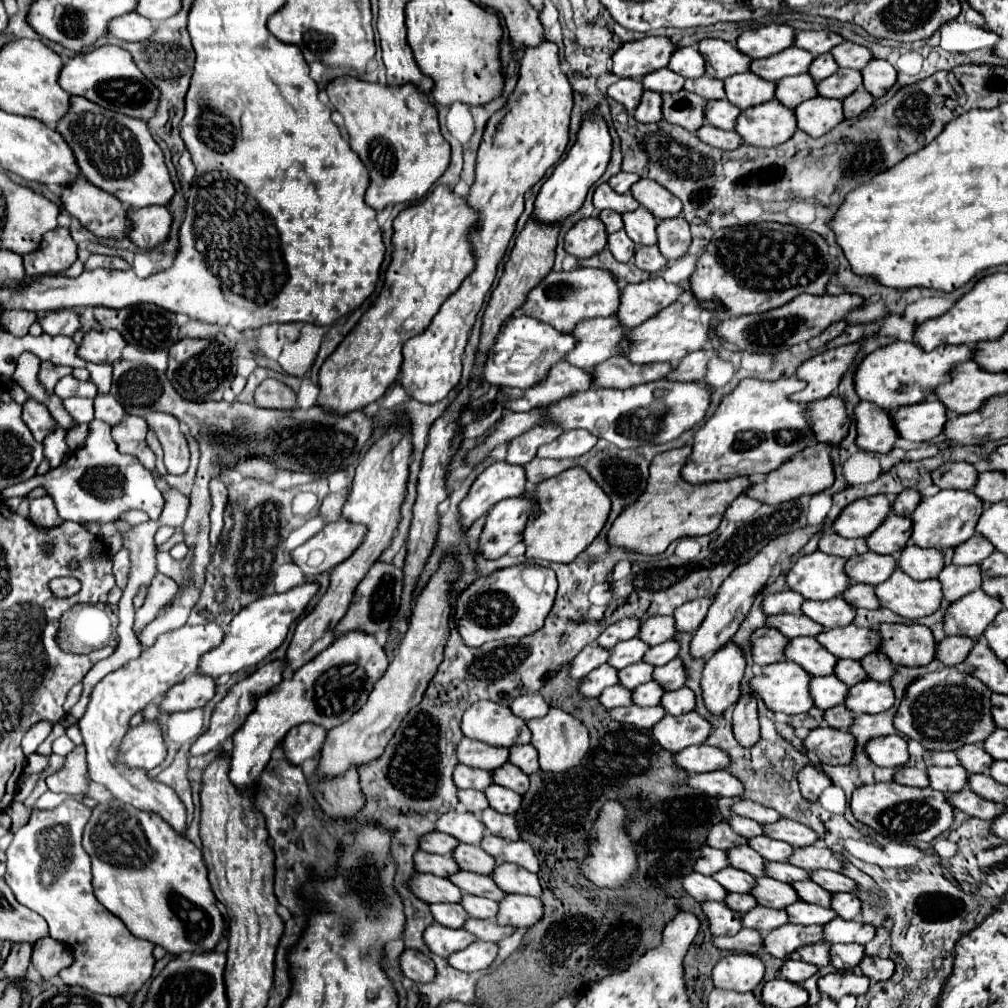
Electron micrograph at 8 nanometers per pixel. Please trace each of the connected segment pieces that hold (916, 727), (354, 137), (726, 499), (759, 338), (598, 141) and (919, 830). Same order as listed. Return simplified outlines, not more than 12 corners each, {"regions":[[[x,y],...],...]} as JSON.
{"regions":[[[946,666],[910,684],[894,716],[926,750],[996,728],[978,678]],[[412,84],[326,92],[368,168],[366,204],[424,198],[450,164]],[[690,446],[658,454],[608,542],[662,554],[714,532],[748,476],[686,484]],[[858,294],[796,296],[720,322],[738,350],[778,354],[864,304]],[[584,116],[576,144],[542,184],[532,218],[562,224],[604,174],[612,138]],[[858,786],[860,824],[906,844],[934,840],[954,810],[942,792]]]}

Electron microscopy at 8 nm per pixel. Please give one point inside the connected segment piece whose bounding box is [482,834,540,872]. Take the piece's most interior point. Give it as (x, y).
(520, 852)

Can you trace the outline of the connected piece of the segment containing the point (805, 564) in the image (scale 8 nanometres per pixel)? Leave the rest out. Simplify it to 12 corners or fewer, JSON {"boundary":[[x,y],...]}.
{"boundary":[[800,556],[786,584],[806,600],[830,600],[850,586],[844,558]]}

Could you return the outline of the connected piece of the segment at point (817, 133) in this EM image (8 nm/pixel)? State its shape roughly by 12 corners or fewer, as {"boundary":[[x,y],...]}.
{"boundary":[[822,96],[794,108],[798,128],[824,136],[844,120],[842,102]]}

